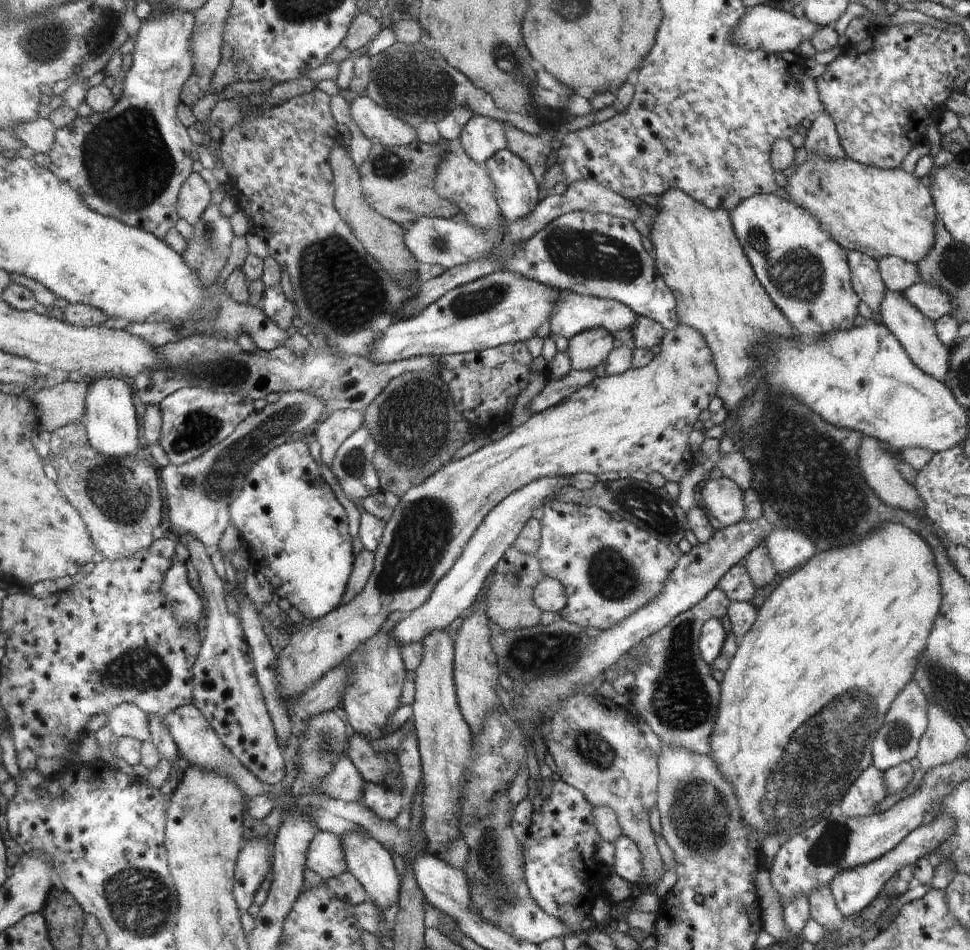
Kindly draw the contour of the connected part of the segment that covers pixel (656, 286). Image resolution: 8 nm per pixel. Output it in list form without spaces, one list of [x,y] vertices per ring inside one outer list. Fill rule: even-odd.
[[[572,211],[559,216],[537,235],[512,248],[512,256],[505,270],[516,272],[532,280],[542,282],[562,292],[570,291],[581,295],[621,301],[629,305],[640,316],[658,321],[666,331],[674,330],[680,323],[677,315],[676,296],[666,284],[665,278],[654,268],[654,258],[642,248],[642,236],[630,220],[610,216],[606,213]]]

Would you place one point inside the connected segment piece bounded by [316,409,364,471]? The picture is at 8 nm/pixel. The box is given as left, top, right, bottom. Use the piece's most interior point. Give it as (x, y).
(332, 430)

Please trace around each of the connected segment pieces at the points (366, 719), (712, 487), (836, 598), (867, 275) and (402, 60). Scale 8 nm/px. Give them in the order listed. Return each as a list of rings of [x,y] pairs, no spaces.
[[[386,623],[382,630],[366,643],[362,652],[350,656],[345,662],[352,668],[348,688],[342,700],[347,713],[347,722],[351,731],[360,734],[370,742],[386,737],[384,726],[386,726],[388,716],[398,708],[398,698],[400,698],[400,690],[404,684],[404,674],[406,674],[402,656],[400,656],[400,646],[398,646],[398,641],[394,640],[393,633],[390,632],[392,627],[393,624]]]
[[[727,477],[707,480],[699,489],[704,508],[716,517],[722,526],[740,523],[745,517],[742,488]]]
[[[896,522],[884,523],[878,532],[872,532],[870,536],[866,536],[866,540],[860,540],[856,544],[826,552],[818,550],[808,563],[804,563],[794,574],[784,578],[772,591],[762,608],[757,609],[752,628],[739,640],[728,670],[722,673],[720,714],[711,739],[714,750],[711,756],[733,784],[742,817],[746,824],[750,824],[750,828],[762,832],[763,837],[775,834],[790,838],[808,831],[815,824],[839,812],[839,804],[848,794],[854,781],[873,764],[872,742],[892,701],[913,679],[919,656],[927,647],[942,603],[940,570],[937,568],[933,550],[919,533]]]
[[[852,250],[849,254],[853,288],[864,304],[872,309],[874,319],[881,322],[880,304],[887,288],[878,272],[877,261],[863,252]]]
[[[396,41],[379,54],[371,56],[372,74],[367,84],[368,97],[390,109],[404,124],[420,127],[426,122],[438,122],[457,107],[467,107],[474,115],[490,117],[525,133],[539,134],[540,128],[534,114],[506,112],[497,105],[489,92],[477,87],[456,69],[438,51],[427,51],[420,43],[403,44]]]

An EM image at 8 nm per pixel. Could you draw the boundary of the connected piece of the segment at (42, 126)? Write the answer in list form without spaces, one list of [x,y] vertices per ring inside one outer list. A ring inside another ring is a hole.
[[[38,118],[32,122],[20,124],[16,128],[17,136],[23,140],[32,151],[50,154],[57,141],[57,126],[52,119]]]

